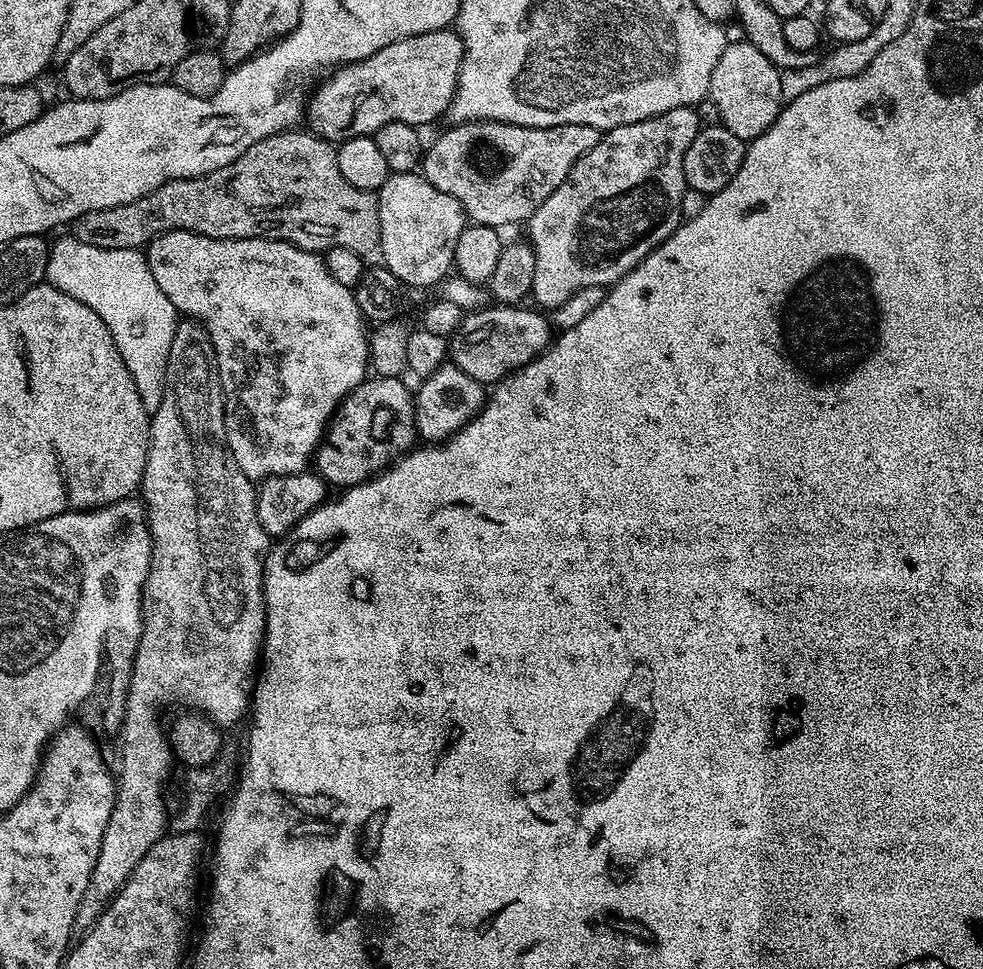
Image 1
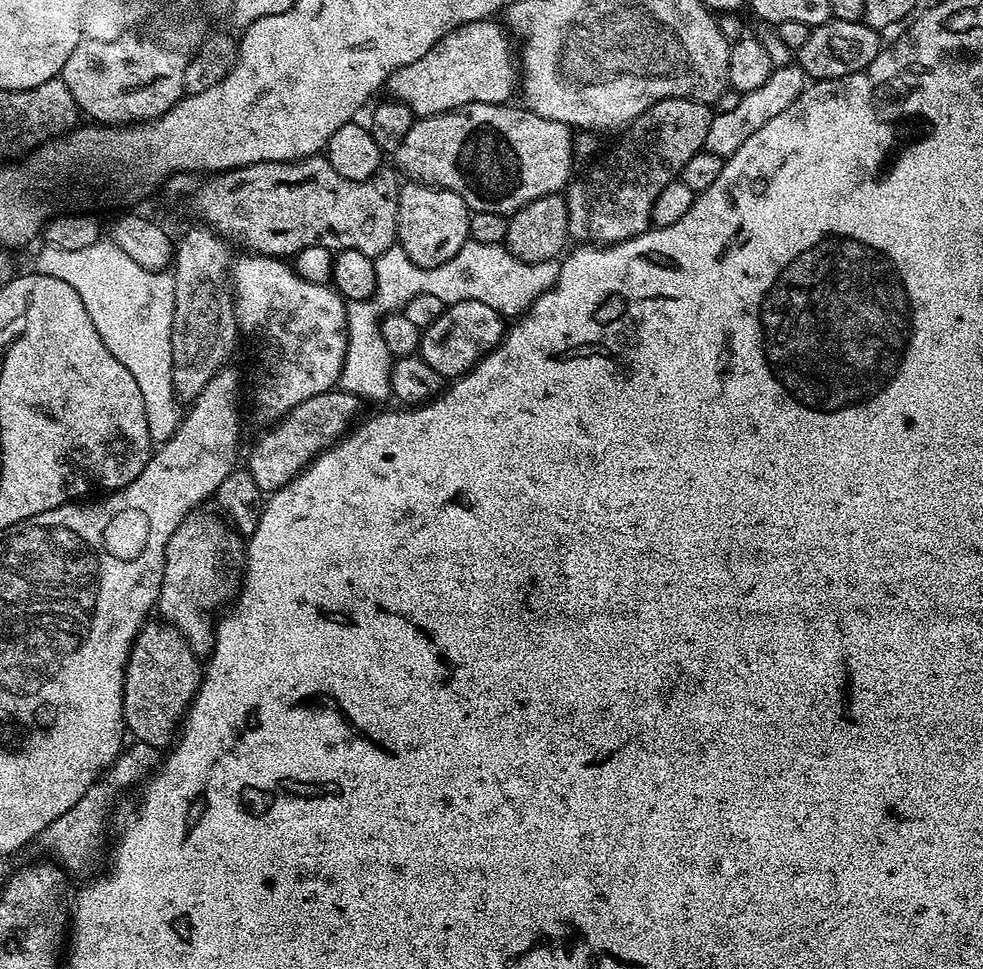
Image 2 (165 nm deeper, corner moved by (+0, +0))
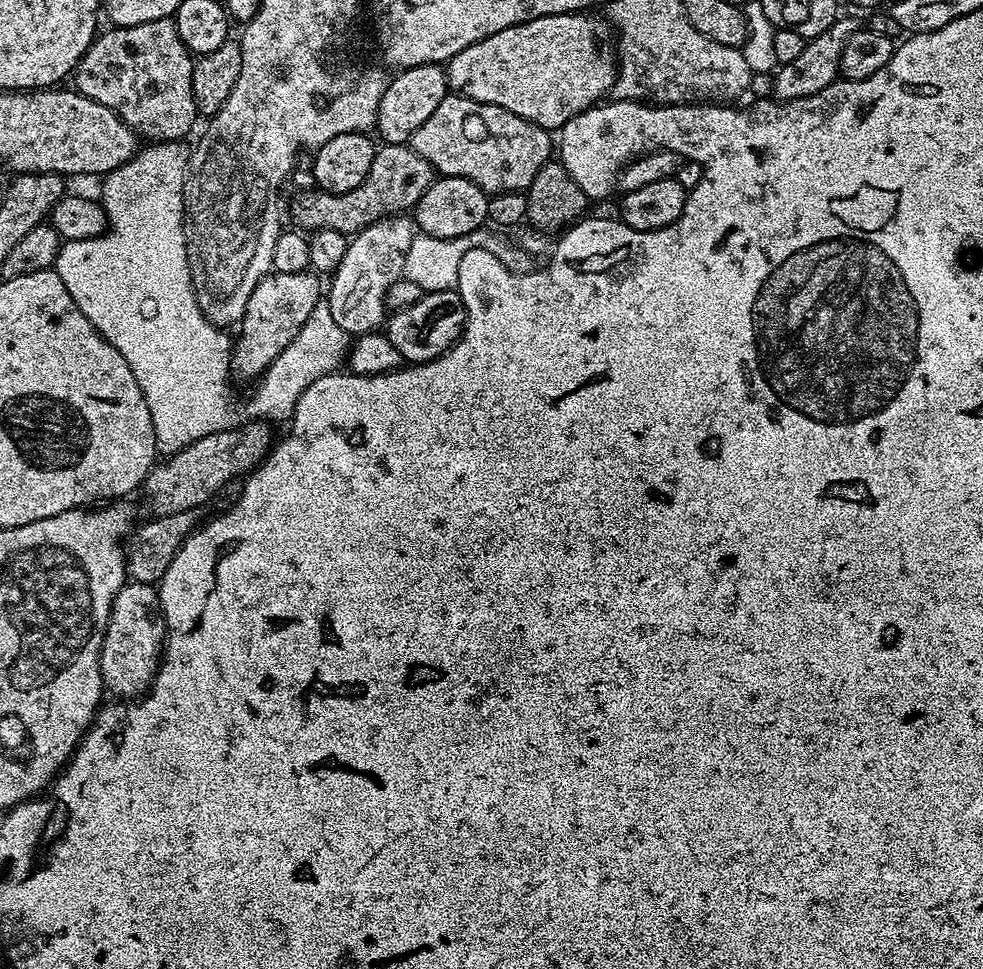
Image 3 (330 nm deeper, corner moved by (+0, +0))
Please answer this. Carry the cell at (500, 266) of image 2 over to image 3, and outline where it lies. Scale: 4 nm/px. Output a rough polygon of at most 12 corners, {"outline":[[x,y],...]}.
{"outline":[[488,230],[449,240],[417,234],[403,279],[425,293],[453,291],[458,262],[485,248],[510,271],[529,271],[529,253]]}

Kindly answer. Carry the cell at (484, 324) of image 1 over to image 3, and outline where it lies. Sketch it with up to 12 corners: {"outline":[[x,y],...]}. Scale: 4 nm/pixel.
{"outline":[[426,292],[391,313],[401,361],[425,364],[455,346],[466,310],[459,292]]}

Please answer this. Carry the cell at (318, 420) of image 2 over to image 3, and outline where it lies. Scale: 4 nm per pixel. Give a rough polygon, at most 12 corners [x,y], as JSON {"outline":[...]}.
{"outline":[[244,422],[157,463],[142,485],[149,513],[203,509],[274,447]]}

